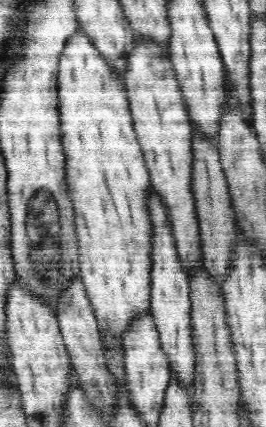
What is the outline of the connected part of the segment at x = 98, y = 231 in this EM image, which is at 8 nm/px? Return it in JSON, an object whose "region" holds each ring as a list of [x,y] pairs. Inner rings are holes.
{"region":[[[76,32],[71,38],[67,40],[62,54],[59,56],[59,70],[58,70],[58,112],[60,121],[60,131],[62,145],[66,154],[65,173],[67,174],[67,186],[70,192],[70,199],[75,210],[75,225],[77,226],[77,235],[79,240],[79,278],[82,283],[82,289],[86,291],[86,297],[94,309],[94,316],[96,317],[96,324],[98,332],[100,333],[100,340],[105,349],[110,349],[110,354],[115,356],[124,356],[125,338],[128,332],[132,330],[133,326],[138,321],[151,314],[151,290],[153,289],[153,240],[156,234],[156,226],[153,225],[152,205],[150,205],[150,198],[152,198],[151,182],[148,172],[145,168],[143,155],[133,128],[133,118],[131,117],[131,110],[129,109],[129,102],[127,101],[127,93],[123,92],[122,85],[118,84],[115,80],[114,73],[110,69],[106,70],[106,64],[102,61],[102,57],[98,56],[98,51],[86,40],[86,37],[80,32]]]}

